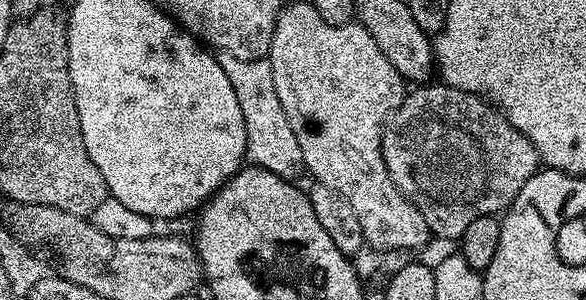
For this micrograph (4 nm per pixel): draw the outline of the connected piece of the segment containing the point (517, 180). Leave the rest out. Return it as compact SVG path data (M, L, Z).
M423 84L404 97L403 103L399 105L399 109L391 115L383 124L383 159L385 160L385 168L389 172L389 176L393 180L393 184L399 191L408 198L417 208L417 212L421 212L421 216L425 216L425 224L429 224L432 235L439 238L453 238L459 240L465 228L468 227L473 220L478 217L487 215L498 215L500 212L507 210L511 202L521 192L521 188L530 180L534 174L540 169L541 163L539 153L533 148L533 144L523 134L517 132L500 110L496 110L486 98L479 97L478 94L470 94L464 90L458 90L446 84L438 84L439 86L431 86L432 84Z

